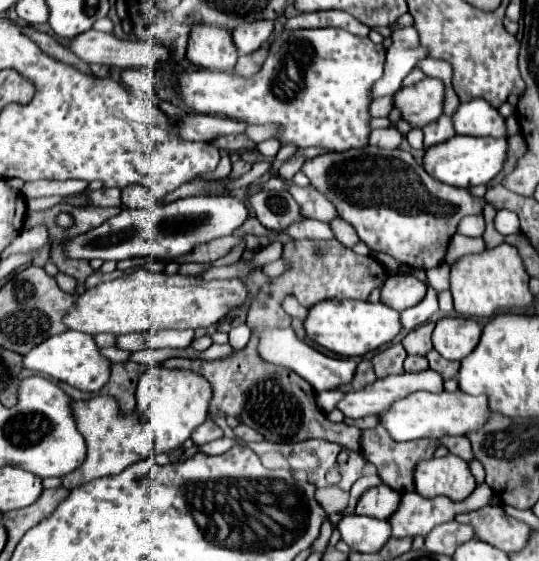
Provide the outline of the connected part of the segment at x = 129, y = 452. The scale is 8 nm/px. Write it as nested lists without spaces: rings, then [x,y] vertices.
[[[104,395],[88,399],[88,401],[74,401],[74,417],[78,421],[78,429],[82,431],[86,445],[88,445],[88,455],[86,461],[80,469],[72,471],[72,475],[62,477],[62,485],[68,489],[76,489],[84,483],[90,483],[94,479],[106,477],[106,475],[116,475],[128,465],[152,457],[152,431],[148,427],[140,427],[136,423],[136,415],[120,415],[120,409],[116,407],[114,399],[108,399]]]

